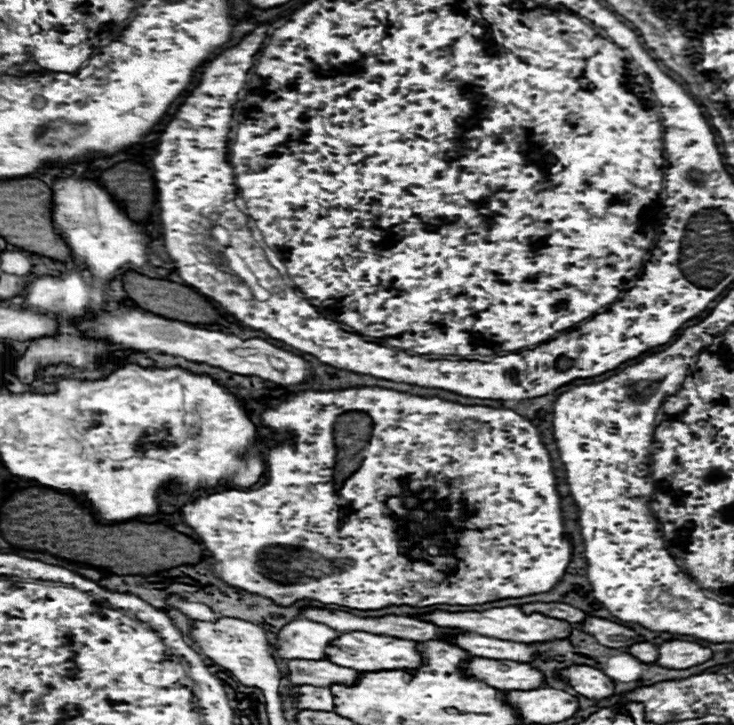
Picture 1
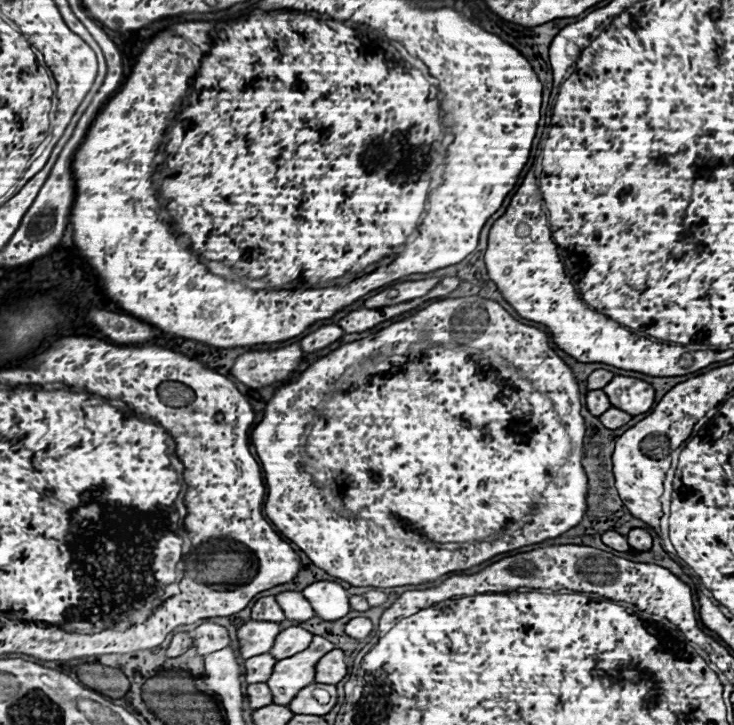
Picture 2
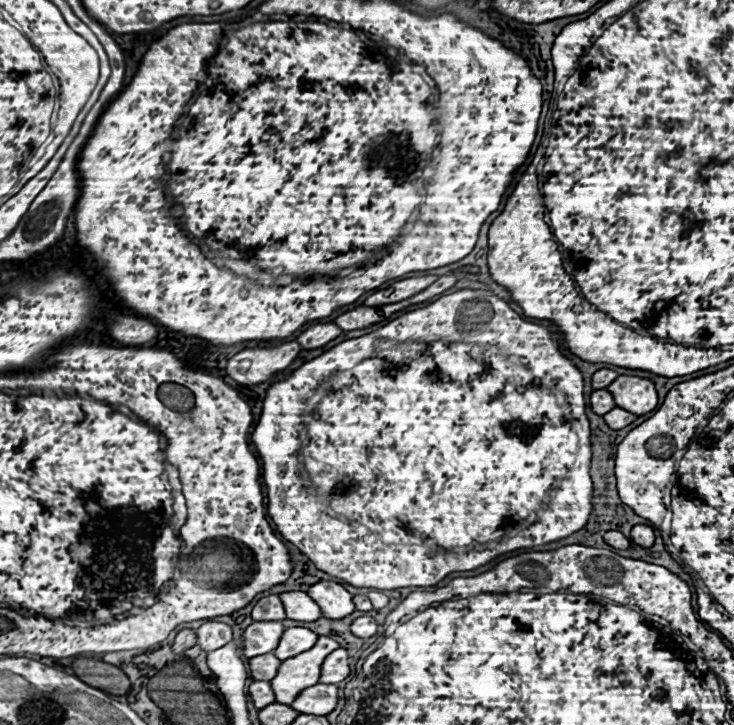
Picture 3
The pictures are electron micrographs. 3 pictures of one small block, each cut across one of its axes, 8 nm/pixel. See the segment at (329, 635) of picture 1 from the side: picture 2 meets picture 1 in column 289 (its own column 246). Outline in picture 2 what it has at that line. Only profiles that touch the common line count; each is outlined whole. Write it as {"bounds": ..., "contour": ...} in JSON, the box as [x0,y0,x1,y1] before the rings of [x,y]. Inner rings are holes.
{"bounds":[238,620,282,658],"contour":[[[258,620],[246,622],[238,630],[238,642],[240,642],[242,658],[252,658],[252,656],[270,652],[280,630],[282,628],[276,622],[258,622]]]}

